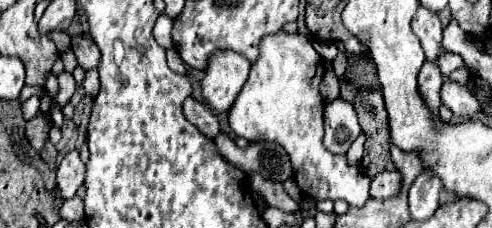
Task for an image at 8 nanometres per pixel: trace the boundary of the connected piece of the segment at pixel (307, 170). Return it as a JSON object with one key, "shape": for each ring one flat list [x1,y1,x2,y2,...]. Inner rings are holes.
{"shape":[[277,32,265,36,261,54,251,66,251,74,239,96,229,108,229,124,233,132,249,142,277,142,291,156,295,180,301,192,315,202,347,200,351,206,363,206,369,198,369,176,361,166,351,166,347,156,327,152,323,146,323,108,319,82,325,70,321,56,313,50,311,38,303,34]]}

